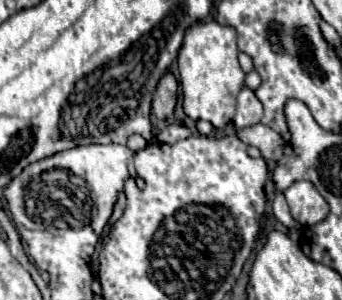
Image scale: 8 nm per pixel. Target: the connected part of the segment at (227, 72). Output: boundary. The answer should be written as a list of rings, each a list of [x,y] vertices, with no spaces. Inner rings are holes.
[[[216,21],[194,23],[184,35],[184,43],[178,53],[178,69],[184,113],[194,121],[204,119],[210,121],[214,129],[224,129],[234,117],[236,95],[244,87],[244,71],[238,63],[236,31],[232,27],[222,27]]]

